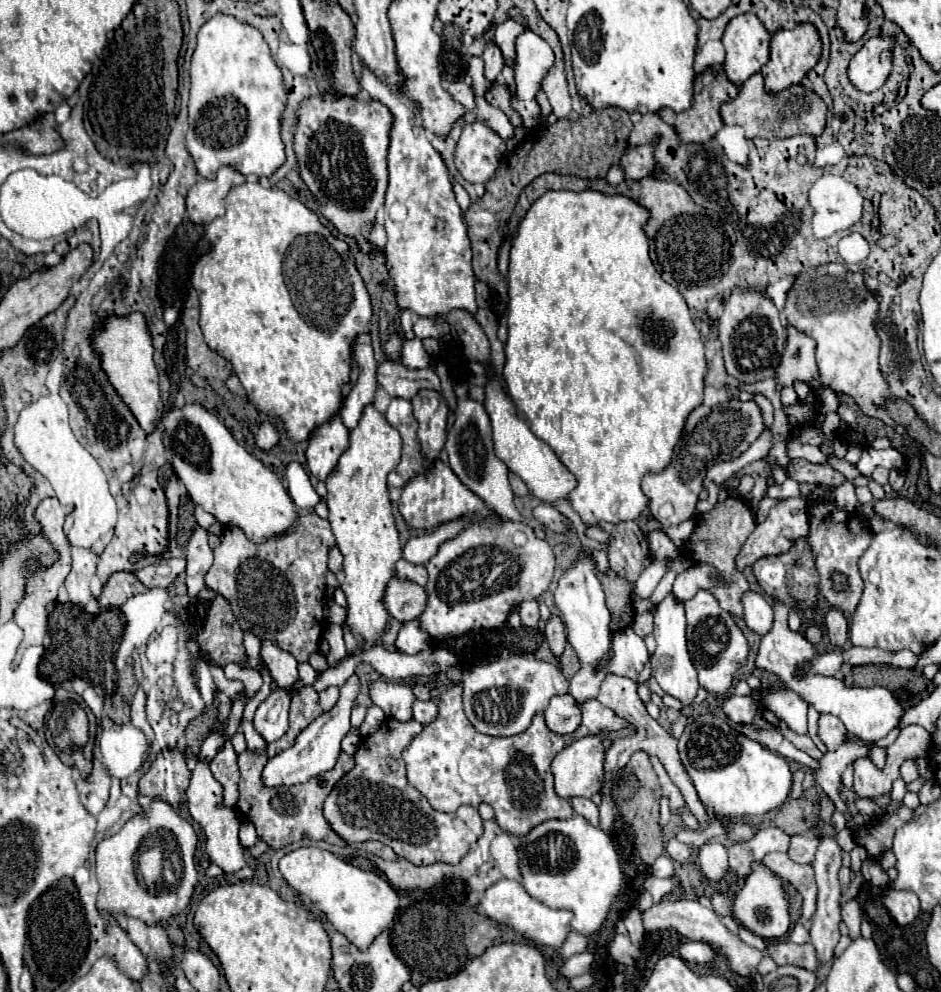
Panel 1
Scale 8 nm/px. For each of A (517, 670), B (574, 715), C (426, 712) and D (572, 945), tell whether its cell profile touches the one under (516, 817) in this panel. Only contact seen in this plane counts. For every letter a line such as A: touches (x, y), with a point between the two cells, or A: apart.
A: touches (487, 733)
B: touches (563, 733)
C: touches (434, 716)
D: apart

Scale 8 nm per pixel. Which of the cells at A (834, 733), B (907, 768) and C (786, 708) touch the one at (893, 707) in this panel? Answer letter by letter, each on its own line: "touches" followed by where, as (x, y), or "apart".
A: touches (839, 720)
B: apart
C: touches (797, 694)

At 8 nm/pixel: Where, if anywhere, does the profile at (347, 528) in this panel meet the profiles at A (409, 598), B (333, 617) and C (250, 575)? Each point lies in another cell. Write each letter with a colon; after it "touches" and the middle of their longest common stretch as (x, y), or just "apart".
A: touches (383, 595)
B: touches (346, 615)
C: touches (332, 531)

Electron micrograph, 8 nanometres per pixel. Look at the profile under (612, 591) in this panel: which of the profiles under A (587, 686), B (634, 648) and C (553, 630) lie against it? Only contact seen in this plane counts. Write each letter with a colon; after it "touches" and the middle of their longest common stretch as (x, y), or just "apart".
A: touches (605, 599)
B: touches (620, 629)
C: apart

